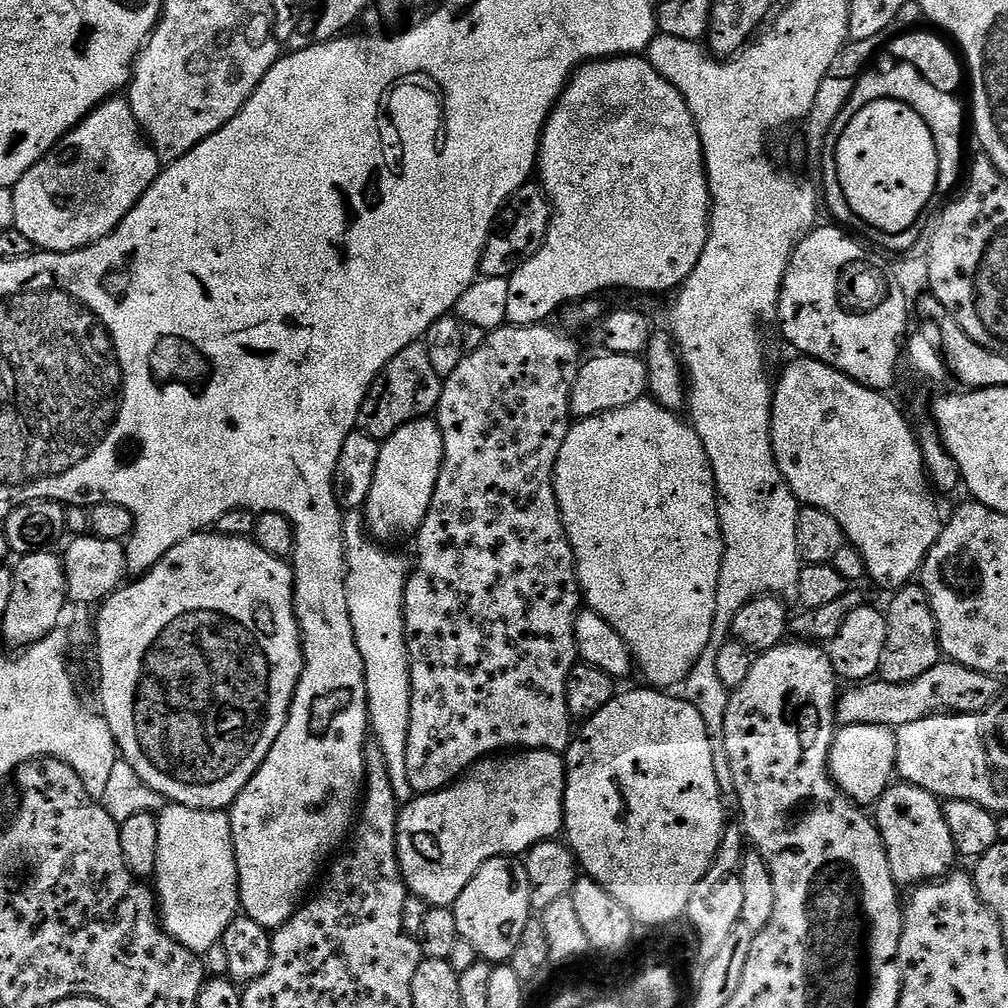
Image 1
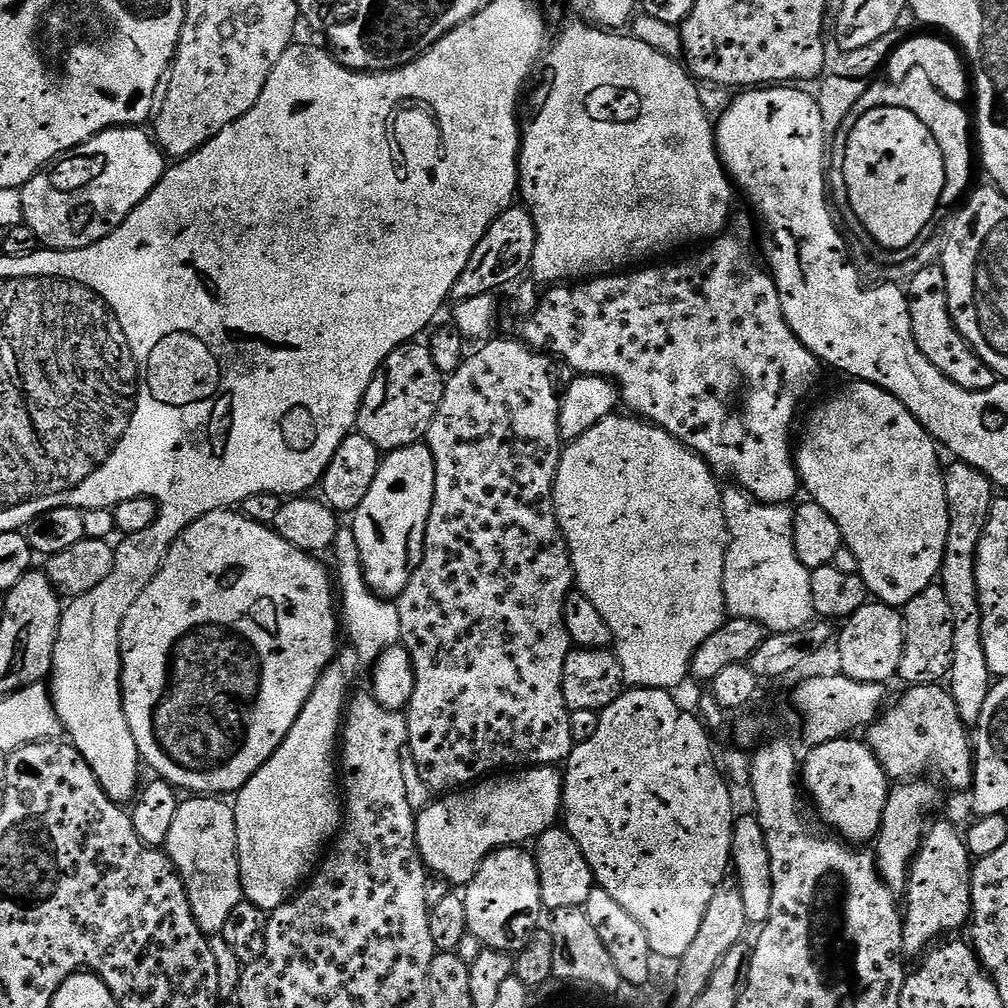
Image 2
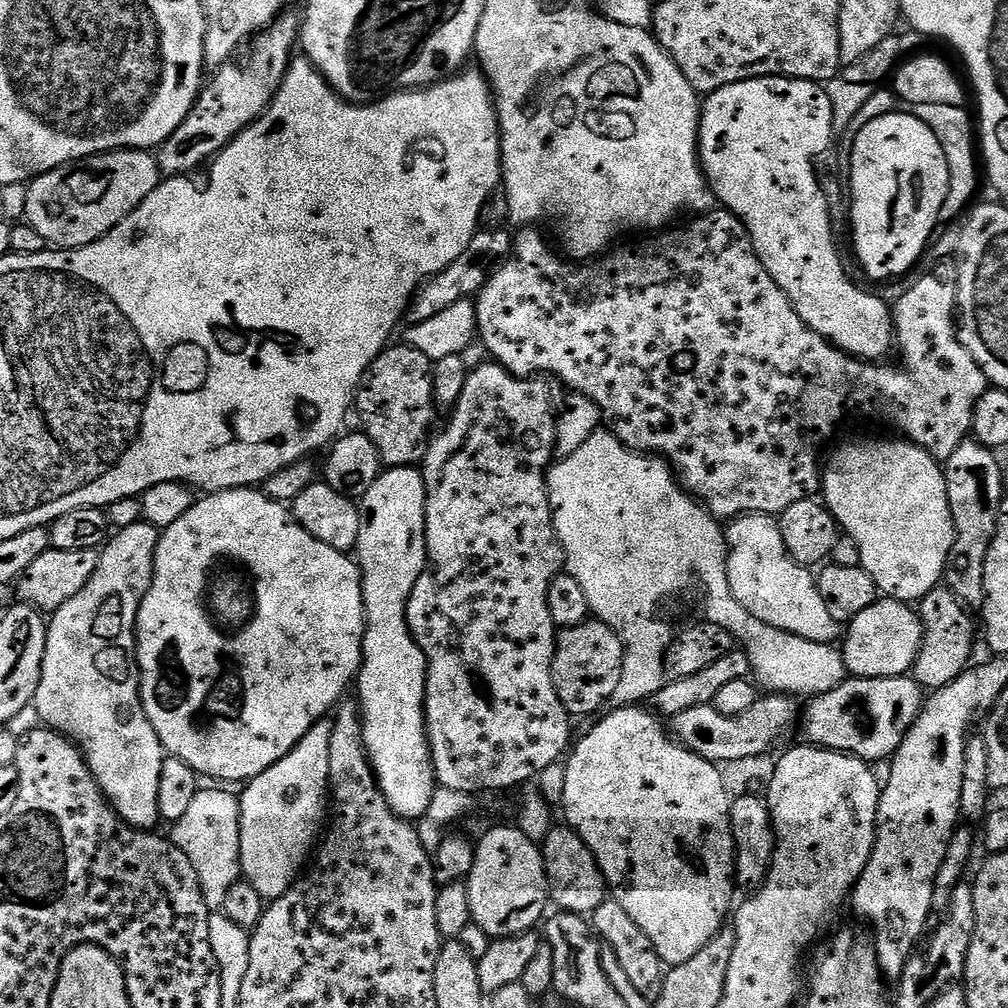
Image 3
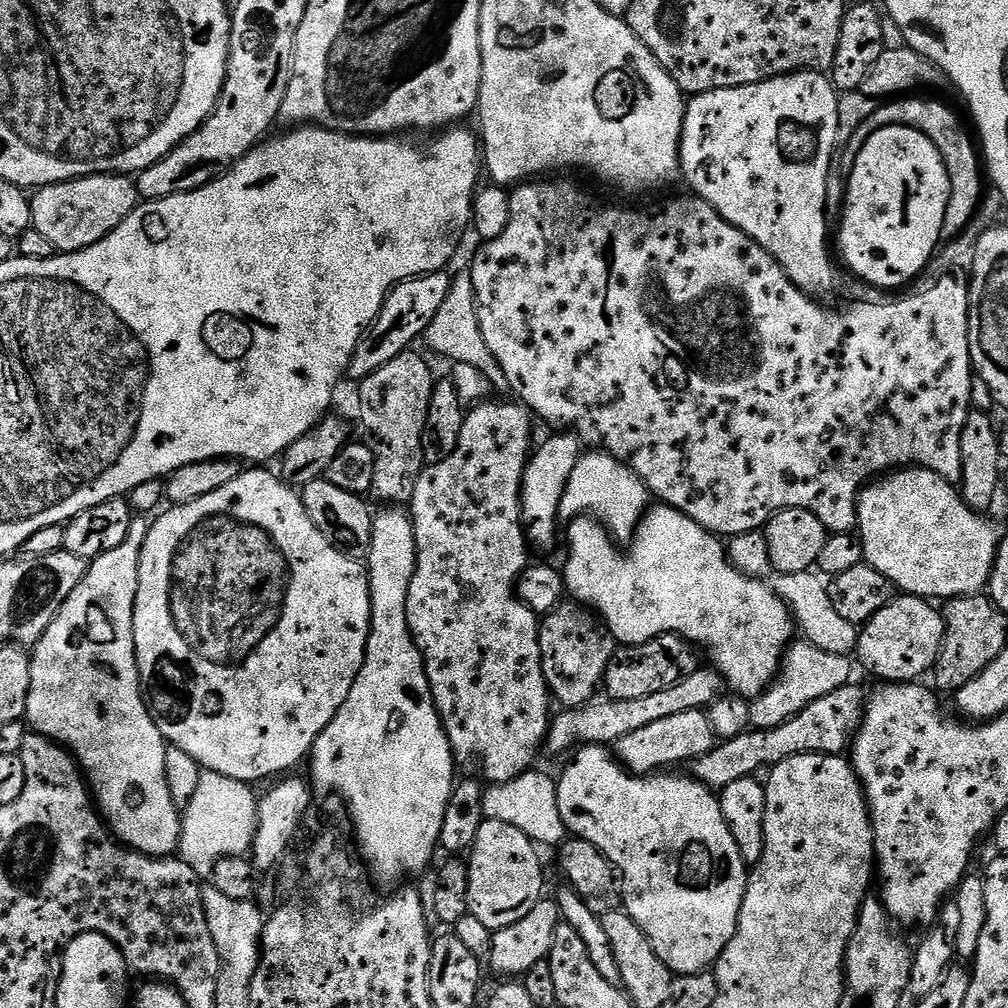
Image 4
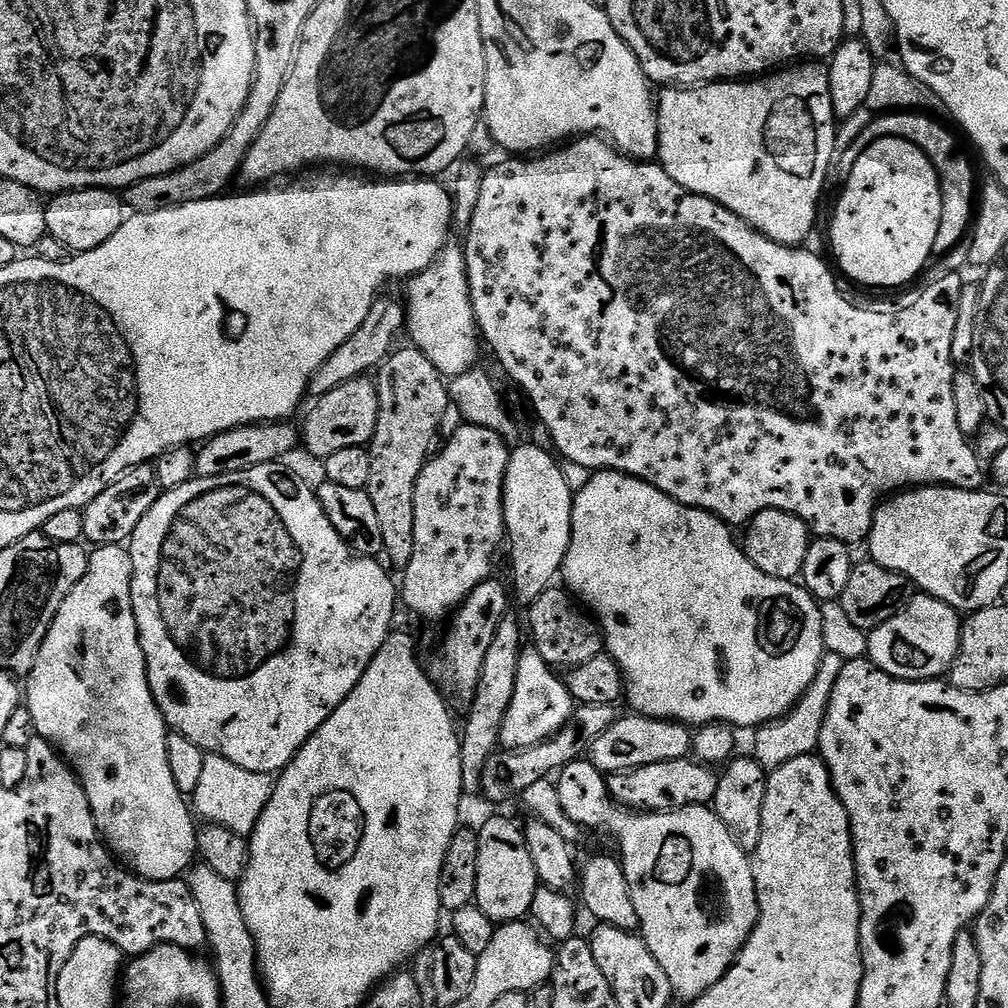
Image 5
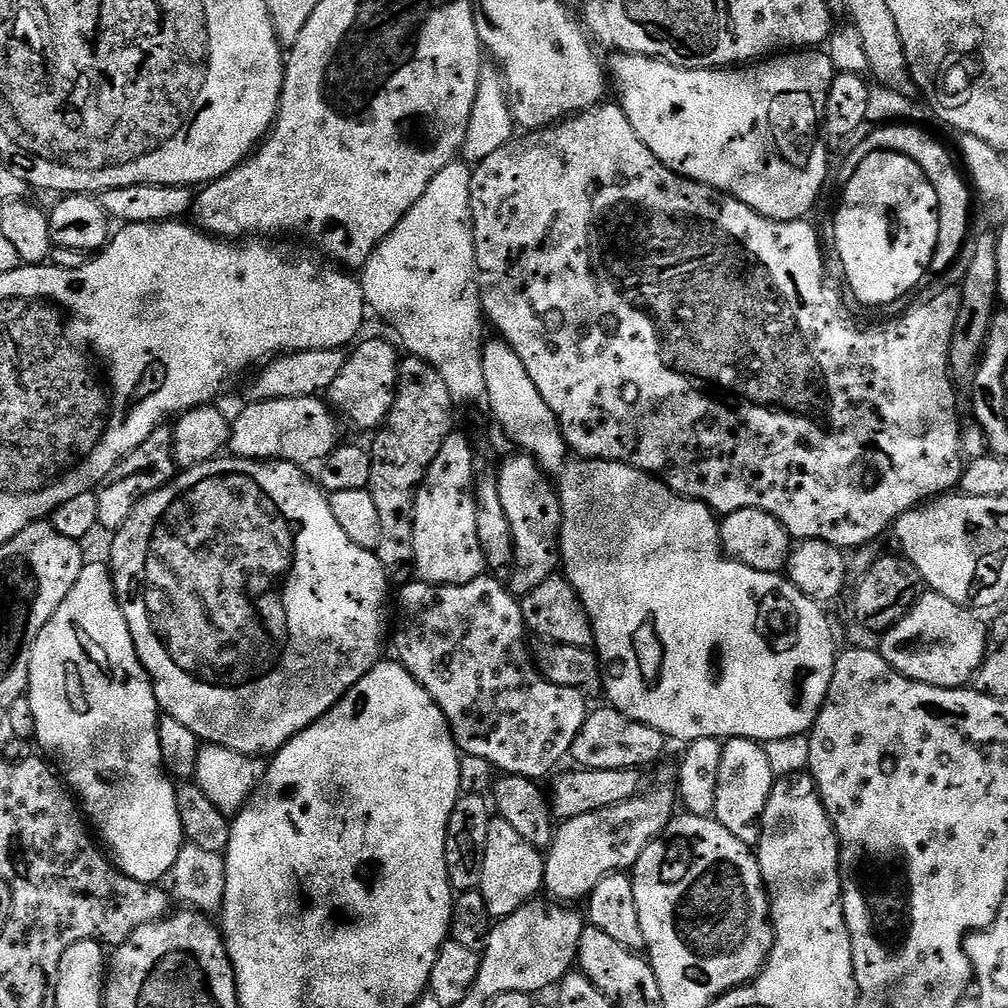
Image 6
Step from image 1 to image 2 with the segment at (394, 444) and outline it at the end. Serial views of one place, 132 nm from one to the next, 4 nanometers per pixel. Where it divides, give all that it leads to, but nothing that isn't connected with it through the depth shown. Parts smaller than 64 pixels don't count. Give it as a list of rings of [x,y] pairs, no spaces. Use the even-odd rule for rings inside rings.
[[[427,443],[411,444],[381,459],[378,474],[366,498],[362,498],[362,506],[351,513],[350,527],[354,542],[358,542],[364,577],[376,595],[398,598],[406,590],[414,570],[420,568],[435,485],[434,454]]]

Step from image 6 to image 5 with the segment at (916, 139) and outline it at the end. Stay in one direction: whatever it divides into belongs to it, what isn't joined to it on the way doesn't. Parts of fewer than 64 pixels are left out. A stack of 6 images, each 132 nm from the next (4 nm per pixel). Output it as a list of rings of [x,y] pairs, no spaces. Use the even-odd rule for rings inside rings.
[[[911,111],[890,112],[877,115],[872,121],[857,134],[848,149],[841,151],[838,156],[838,168],[840,164],[841,177],[848,177],[854,170],[854,162],[876,140],[884,140],[887,136],[896,136],[899,140],[909,140],[914,146],[918,146],[926,154],[926,158],[936,167],[936,177],[940,179],[940,193],[944,209],[938,226],[938,234],[934,238],[932,247],[933,257],[939,258],[947,254],[951,248],[956,248],[969,235],[974,224],[974,201],[978,196],[978,184],[976,188],[976,176],[972,173],[972,164],[968,161],[966,153],[960,149],[956,136],[944,124],[935,124],[927,120],[927,115],[913,114]]]

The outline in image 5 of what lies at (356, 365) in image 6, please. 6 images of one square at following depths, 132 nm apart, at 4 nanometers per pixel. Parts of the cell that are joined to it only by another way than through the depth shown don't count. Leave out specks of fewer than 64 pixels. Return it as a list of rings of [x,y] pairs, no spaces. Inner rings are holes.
[[[371,375],[359,376],[350,382],[342,382],[338,390],[330,390],[330,394],[322,394],[315,397],[312,409],[308,413],[305,411],[304,432],[302,428],[302,448],[312,456],[317,456],[320,462],[328,460],[330,454],[338,450],[350,450],[351,448],[362,448],[371,445],[372,435],[376,433],[378,426],[378,390],[376,389],[375,379]]]

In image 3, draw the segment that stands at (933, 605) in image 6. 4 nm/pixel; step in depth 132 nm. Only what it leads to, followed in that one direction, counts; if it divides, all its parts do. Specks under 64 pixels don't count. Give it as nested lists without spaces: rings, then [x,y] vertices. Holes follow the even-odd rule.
[[[891,598],[877,599],[876,603],[866,606],[866,610],[862,610],[862,614],[858,614],[858,618],[847,625],[842,640],[845,669],[856,678],[911,673],[916,667],[923,637],[924,627],[920,613],[911,603]]]

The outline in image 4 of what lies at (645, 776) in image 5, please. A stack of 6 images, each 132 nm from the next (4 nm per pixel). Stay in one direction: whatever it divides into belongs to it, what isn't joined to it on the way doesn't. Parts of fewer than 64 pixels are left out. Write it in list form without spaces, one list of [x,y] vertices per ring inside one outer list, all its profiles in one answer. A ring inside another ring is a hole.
[[[849,682],[810,702],[810,706],[806,706],[801,712],[794,714],[794,718],[782,722],[777,728],[752,728],[737,736],[727,737],[706,754],[691,761],[692,779],[713,790],[723,790],[730,786],[730,782],[738,782],[738,778],[746,776],[756,776],[759,768],[771,769],[791,756],[815,752],[827,756],[841,755],[851,745],[852,738],[859,729],[860,719],[864,716],[866,692],[854,685],[855,683]]]

